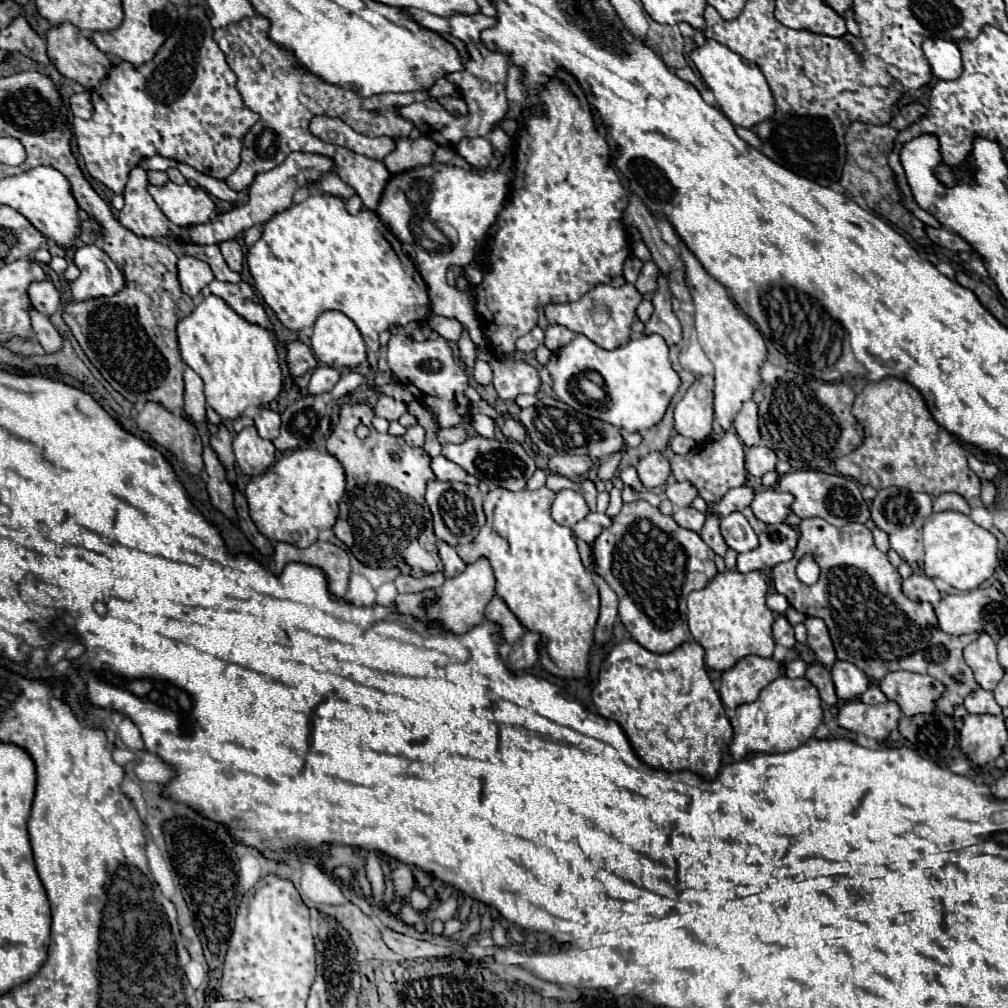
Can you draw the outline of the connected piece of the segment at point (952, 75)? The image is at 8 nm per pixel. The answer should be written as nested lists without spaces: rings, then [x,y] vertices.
[[[927,38],[923,42],[923,52],[931,64],[933,76],[939,80],[955,80],[963,72],[959,46],[943,38]]]

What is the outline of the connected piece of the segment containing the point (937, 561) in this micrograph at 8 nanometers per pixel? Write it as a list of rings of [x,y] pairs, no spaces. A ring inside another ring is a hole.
[[[937,512],[923,526],[925,574],[943,578],[957,590],[975,590],[997,568],[997,538],[961,512]]]

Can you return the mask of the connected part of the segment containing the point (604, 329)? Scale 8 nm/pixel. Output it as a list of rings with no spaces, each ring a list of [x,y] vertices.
[[[599,284],[591,292],[587,292],[581,300],[571,304],[547,304],[545,316],[551,324],[561,324],[575,334],[587,336],[591,342],[599,344],[605,350],[615,350],[631,340],[631,324],[635,320],[635,310],[643,300],[641,292],[635,284],[625,284],[621,288],[613,288],[609,284]]]

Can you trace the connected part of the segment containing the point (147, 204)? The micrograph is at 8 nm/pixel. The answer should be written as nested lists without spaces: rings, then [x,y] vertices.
[[[139,166],[133,168],[123,192],[125,206],[119,212],[119,222],[137,236],[159,240],[159,236],[167,236],[167,232],[171,232],[173,224],[153,202],[147,186],[147,172]]]

